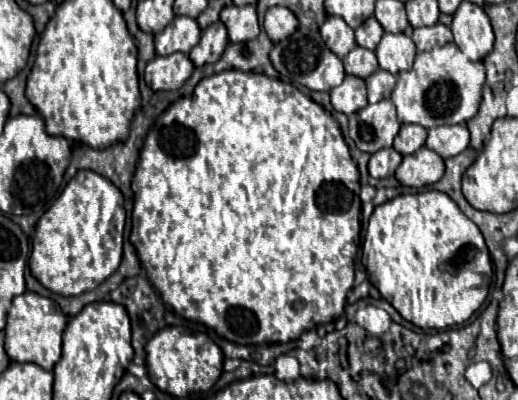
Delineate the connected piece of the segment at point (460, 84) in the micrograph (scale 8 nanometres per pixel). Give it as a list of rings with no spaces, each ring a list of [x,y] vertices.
[[[449,43],[429,53],[417,53],[413,69],[397,75],[397,85],[391,93],[391,101],[397,109],[399,123],[403,125],[417,123],[425,129],[433,129],[439,125],[465,123],[479,109],[483,83],[485,83],[483,63],[465,59],[457,45]]]

